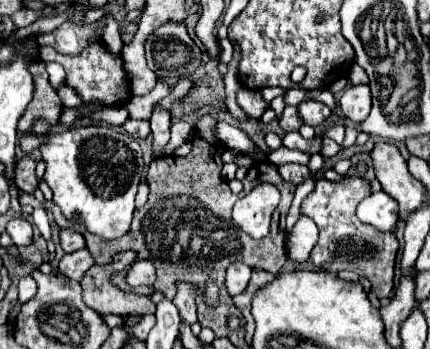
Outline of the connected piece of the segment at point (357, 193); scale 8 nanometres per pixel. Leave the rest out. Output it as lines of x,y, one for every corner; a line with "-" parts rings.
346,177
338,183
328,179
318,179
314,191
302,201
304,215
312,217
320,229
316,247
312,249
310,259
314,265
322,267
328,273
354,271
360,277
366,277
372,283
372,291
378,299
388,297
394,281
394,259
398,253
398,239
394,233
382,233
364,225
356,217
356,205
370,195
368,181
362,177

